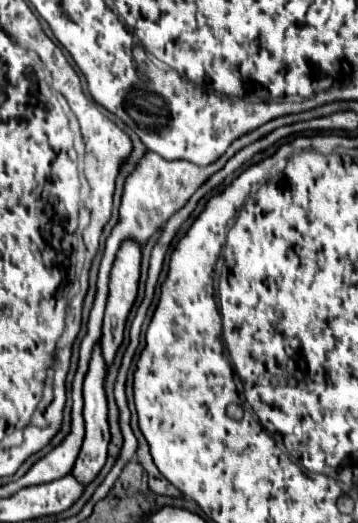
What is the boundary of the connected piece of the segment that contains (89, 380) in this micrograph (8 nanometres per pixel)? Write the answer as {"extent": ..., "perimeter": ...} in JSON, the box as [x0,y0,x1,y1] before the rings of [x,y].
{"extent":[73,342,109,484],"perimeter":[[[97,342],[93,348],[93,356],[89,360],[89,370],[85,374],[85,382],[83,382],[83,418],[85,418],[85,440],[83,440],[83,448],[79,452],[79,458],[73,466],[73,476],[81,482],[81,484],[89,484],[99,470],[105,464],[107,458],[107,444],[109,444],[109,424],[107,424],[107,398],[105,398],[105,390],[103,390],[103,380],[105,380],[105,360],[101,360],[101,344]]]}

